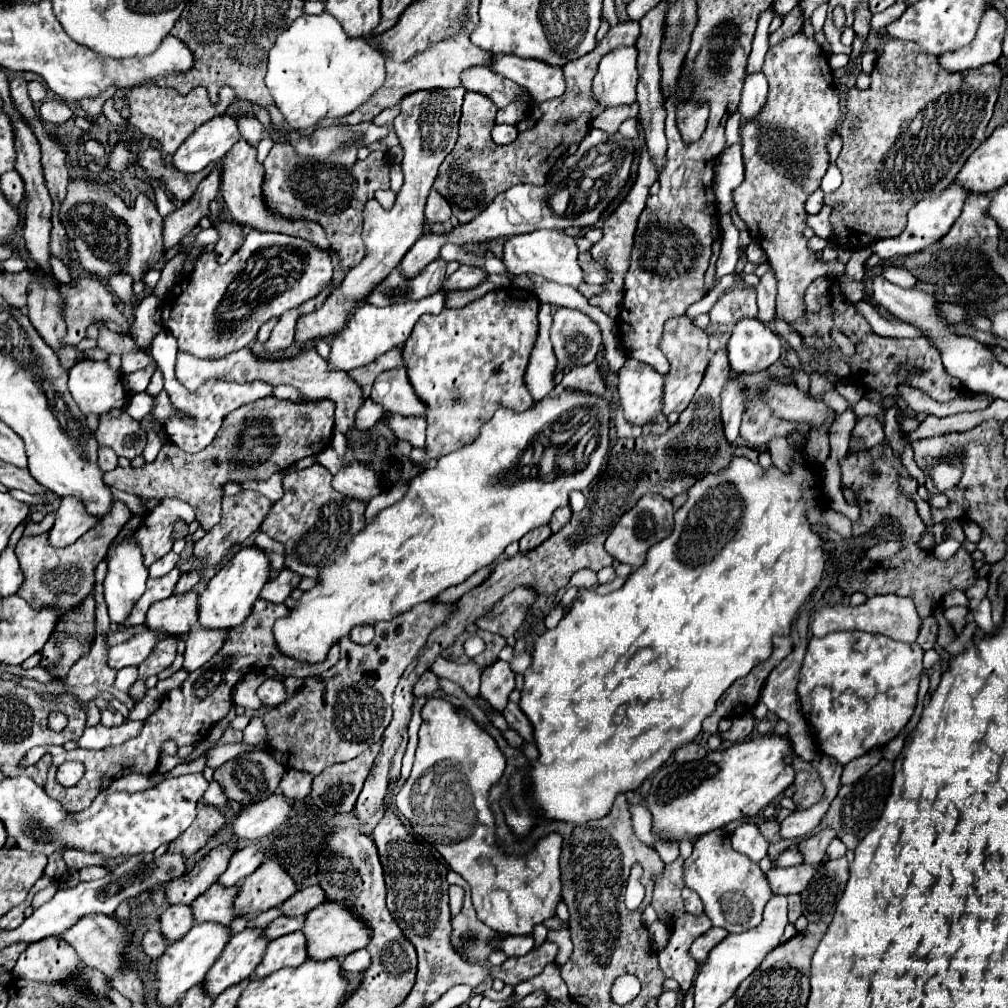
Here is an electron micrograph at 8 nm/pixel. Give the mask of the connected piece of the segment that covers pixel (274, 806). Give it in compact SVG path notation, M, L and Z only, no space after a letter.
M272 794L266 800L248 804L240 810L232 822L234 838L238 840L260 840L278 830L290 818L294 804L284 794Z

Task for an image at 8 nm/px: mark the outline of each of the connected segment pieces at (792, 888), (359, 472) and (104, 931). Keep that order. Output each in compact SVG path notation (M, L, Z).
M798 864L790 868L772 868L766 878L774 894L800 894L816 876L820 864Z
M350 462L346 470L340 470L334 476L334 488L348 498L356 498L360 502L370 502L376 494L380 494L380 486L374 478L370 466L362 466L360 462Z
M92 914L86 918L80 918L78 924L74 924L72 928L68 928L64 934L60 934L74 950L76 954L82 958L82 962L90 968L96 968L100 972L104 972L108 978L114 978L118 972L122 972L124 968L132 968L138 972L138 976L142 978L142 982L146 982L152 974L150 968L142 966L134 956L126 956L126 928L112 916L104 916L104 914Z

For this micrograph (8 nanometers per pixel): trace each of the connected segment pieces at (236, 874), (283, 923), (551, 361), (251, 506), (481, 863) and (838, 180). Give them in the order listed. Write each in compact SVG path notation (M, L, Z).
M250 844L238 850L228 864L228 870L218 878L224 886L234 886L236 882L244 880L248 874L252 874L260 864L264 862L264 846L262 844Z
M280 916L280 918L276 918L274 922L268 924L266 936L268 936L270 940L274 940L274 938L278 938L278 936L296 932L296 930L300 930L300 928L304 926L304 922L306 922L306 916Z
M550 304L540 306L540 332L538 340L534 344L528 368L526 368L526 386L534 400L546 398L554 388L554 370L556 370L556 358L550 344L550 326L552 326L552 308Z
M242 490L236 496L224 496L222 500L222 520L200 540L196 540L192 544L192 552L194 556L208 568L218 568L220 562L224 560L224 556L228 556L230 552L234 552L238 546L244 544L246 538L250 538L254 532L258 532L262 520L266 518L268 510L270 510L272 502L252 490Z
M430 698L430 700L426 700L426 704L422 706L422 726L420 726L420 732L418 732L418 748L416 748L416 758L414 758L414 766L412 766L412 774L410 774L410 778L400 786L400 790L398 790L398 794L396 794L396 808L398 808L398 812L410 822L410 826L412 826L412 830L416 832L416 834L420 834L424 840L428 840L442 856L444 856L444 860L450 864L450 868L454 870L454 872L458 872L462 878L466 878L466 882L472 886L472 904L474 904L474 908L476 908L476 912L478 912L478 918L482 918L482 922L486 922L490 928L494 928L494 930L498 930L498 932L502 932L502 934L510 934L510 936L516 936L516 934L530 934L532 932L532 928L536 926L536 924L540 924L540 922L544 922L546 918L552 918L554 914L556 914L556 904L558 904L558 900L560 900L560 868L558 868L558 858L560 858L560 850L562 850L562 836L558 834L558 832L552 832L552 834L548 834L548 836L544 836L544 838L540 838L536 844L534 844L534 848L528 852L528 854L522 854L522 856L512 856L512 854L506 854L504 850L502 850L502 846L500 846L500 842L498 842L498 836L496 836L496 820L494 820L494 814L492 814L492 810L490 810L490 806L488 806L488 796L490 796L490 788L494 786L494 784L498 784L498 780L500 780L500 776L504 774L504 768L506 768L506 758L504 758L504 754L500 752L500 748L496 746L496 742L494 742L494 738L478 724L474 724L474 720L472 718L466 718L466 714L462 714L462 708L460 706L454 706L454 704L450 704L448 700L444 700L444 698Z
M832 160L832 164L830 164L830 168L828 168L828 172L826 172L826 176L822 178L822 192L824 194L830 194L830 192L834 192L838 186L842 184L842 176L840 176L840 172L838 172L838 166L836 166L836 162Z

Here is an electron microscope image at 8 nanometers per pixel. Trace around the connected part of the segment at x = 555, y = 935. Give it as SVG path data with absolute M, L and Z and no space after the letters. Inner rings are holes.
M558 928L558 930L550 930L548 932L548 938L546 938L548 942L554 942L554 944L558 944L558 948L560 948L560 952L558 952L558 958L556 958L556 964L564 964L566 962L566 958L570 956L570 950L572 950L572 942L570 942L570 932L568 932L568 928Z

